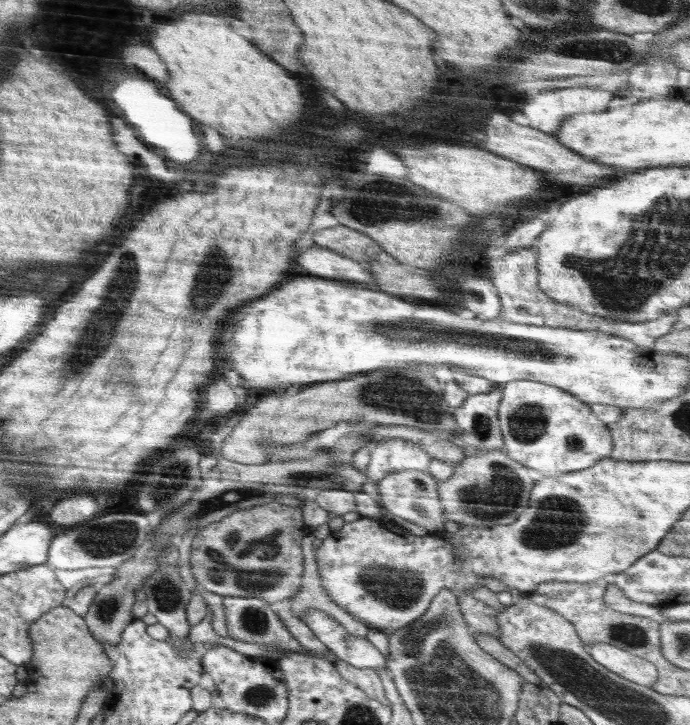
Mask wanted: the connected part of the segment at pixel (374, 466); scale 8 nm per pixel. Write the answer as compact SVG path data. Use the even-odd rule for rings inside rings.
M386 440L378 446L372 446L372 450L374 452L366 476L374 481L382 480L384 476L388 476L388 472L392 474L404 469L427 470L432 460L430 455L422 452L420 445L409 440Z

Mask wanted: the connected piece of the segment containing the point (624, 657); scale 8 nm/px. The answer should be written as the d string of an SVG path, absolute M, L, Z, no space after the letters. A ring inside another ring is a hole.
M601 642L591 644L586 649L598 664L626 680L647 687L652 687L657 682L657 668L648 660L634 656L631 652Z

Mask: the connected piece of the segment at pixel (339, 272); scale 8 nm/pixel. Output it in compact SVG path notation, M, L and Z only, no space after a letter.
M314 246L304 250L296 260L304 272L320 278L332 278L332 280L352 280L352 282L364 282L374 284L375 280L371 272L360 263L350 258L344 258L332 250Z

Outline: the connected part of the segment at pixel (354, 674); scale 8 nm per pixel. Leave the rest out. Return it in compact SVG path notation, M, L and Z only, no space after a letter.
M340 659L334 665L346 682L354 683L360 690L366 693L366 696L381 702L384 706L391 706L391 702L386 698L381 676L376 669L356 668Z

